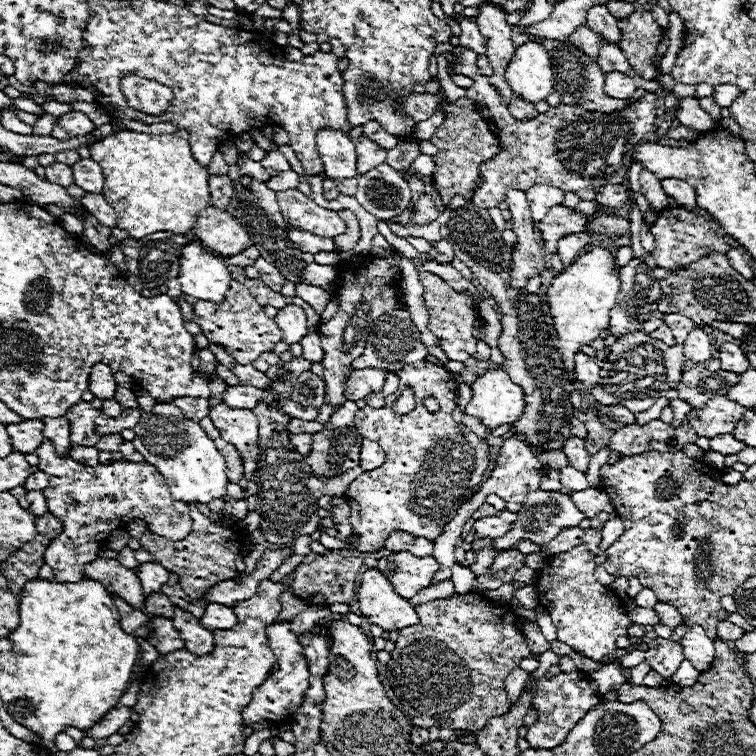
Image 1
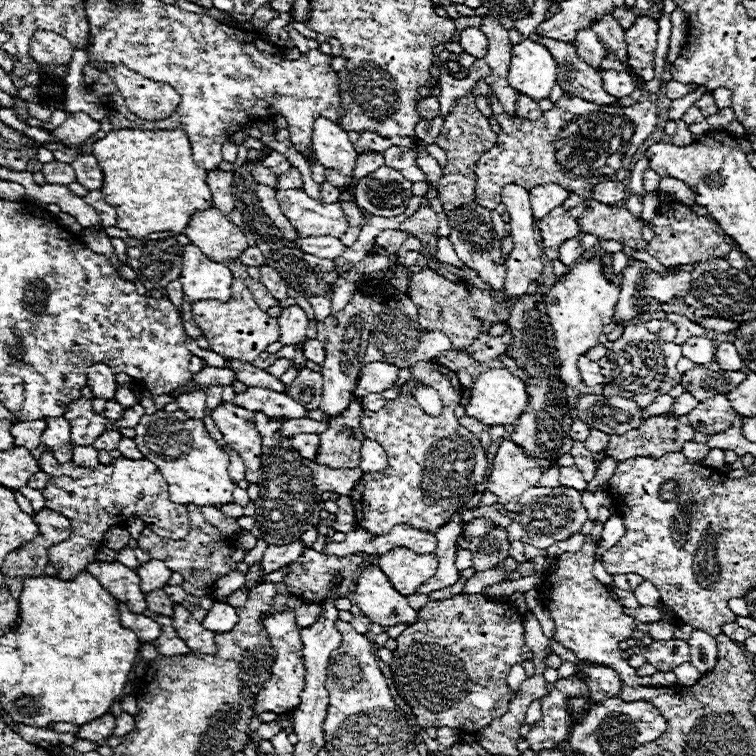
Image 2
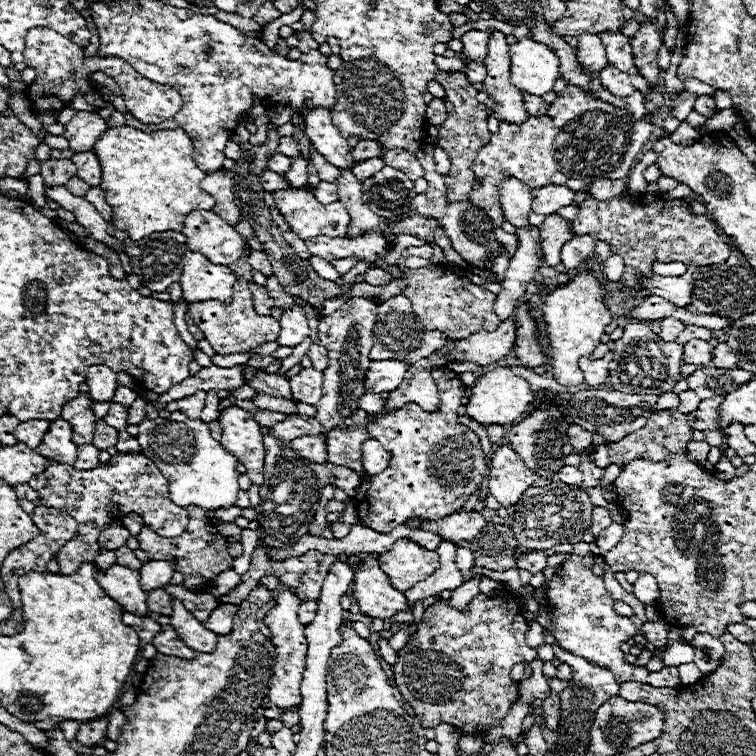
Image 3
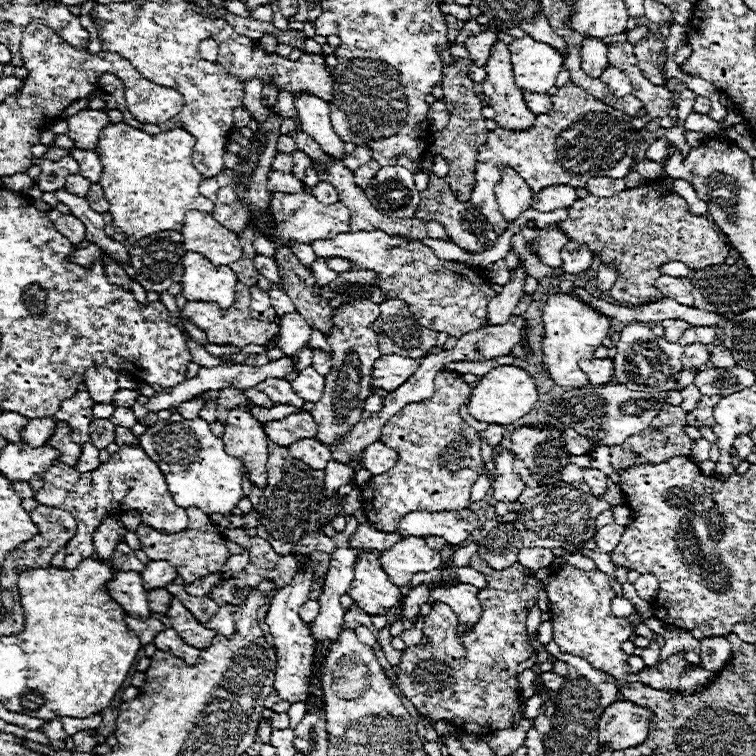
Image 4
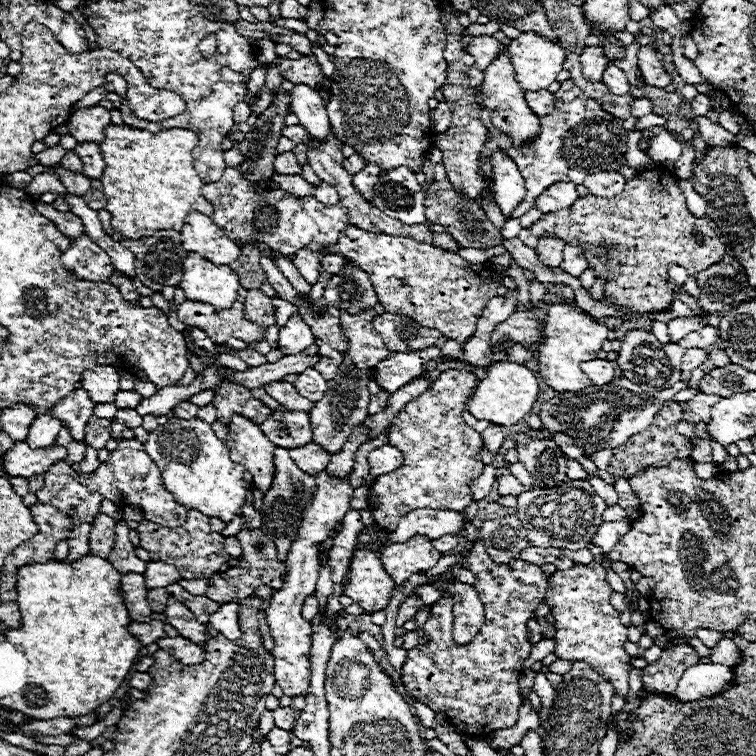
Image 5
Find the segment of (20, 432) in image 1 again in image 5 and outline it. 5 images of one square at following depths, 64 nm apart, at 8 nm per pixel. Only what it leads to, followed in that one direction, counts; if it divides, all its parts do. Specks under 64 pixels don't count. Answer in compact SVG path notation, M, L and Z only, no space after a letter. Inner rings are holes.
M42 414L36 418L36 422L32 422L26 444L30 444L32 448L52 446L60 428L62 428L62 422L58 422L58 418L50 416L50 414Z

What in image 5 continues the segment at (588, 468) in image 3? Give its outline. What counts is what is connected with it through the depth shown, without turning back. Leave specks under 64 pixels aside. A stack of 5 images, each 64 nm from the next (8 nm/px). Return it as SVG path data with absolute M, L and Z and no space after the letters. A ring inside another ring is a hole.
M588 476L588 482L592 484L594 492L606 502L606 506L616 506L618 504L618 492L614 490L612 484L606 484L604 480L594 478L594 476Z

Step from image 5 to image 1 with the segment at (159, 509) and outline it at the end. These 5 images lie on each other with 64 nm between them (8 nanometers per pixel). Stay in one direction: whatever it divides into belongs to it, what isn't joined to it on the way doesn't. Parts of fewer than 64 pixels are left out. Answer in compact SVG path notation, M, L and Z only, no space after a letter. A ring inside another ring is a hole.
M42 442L42 446L38 446L38 468L48 476L50 484L44 490L46 502L48 502L48 512L52 512L54 516L62 518L64 522L64 532L54 538L54 542L50 542L50 546L46 548L46 564L54 570L54 578L58 582L78 582L84 578L84 564L92 562L94 558L98 558L98 550L104 546L108 534L116 528L124 529L126 522L130 518L140 518L148 524L148 530L164 536L168 540L182 540L190 534L192 528L192 520L188 516L188 504L184 502L174 502L170 498L170 490L168 484L164 480L164 476L148 462L128 462L128 460L116 460L112 464L98 464L98 466L84 466L76 460L72 460L70 456L60 458L54 450L54 446L50 442Z

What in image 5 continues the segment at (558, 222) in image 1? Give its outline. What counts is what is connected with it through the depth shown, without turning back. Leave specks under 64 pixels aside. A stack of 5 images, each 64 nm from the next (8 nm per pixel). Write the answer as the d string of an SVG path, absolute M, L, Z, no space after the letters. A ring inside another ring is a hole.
M542 236L540 244L536 248L538 260L548 266L548 268L558 268L562 262L562 250L564 250L564 242L558 238L550 238L550 236Z

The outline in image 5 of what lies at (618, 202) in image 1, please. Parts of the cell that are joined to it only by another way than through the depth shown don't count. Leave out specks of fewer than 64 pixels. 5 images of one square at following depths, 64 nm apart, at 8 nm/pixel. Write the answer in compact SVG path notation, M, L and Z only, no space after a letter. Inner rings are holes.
M616 170L588 174L584 180L584 186L588 188L588 192L600 198L614 198L624 190L624 184L626 184L626 178Z

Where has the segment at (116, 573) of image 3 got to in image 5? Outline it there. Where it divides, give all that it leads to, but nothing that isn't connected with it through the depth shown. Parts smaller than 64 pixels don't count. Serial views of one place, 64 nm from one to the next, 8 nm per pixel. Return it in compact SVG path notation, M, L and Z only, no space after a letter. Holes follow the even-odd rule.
M122 574L122 592L126 596L126 608L130 610L130 618L138 622L150 622L150 606L146 600L148 588L144 584L142 574Z

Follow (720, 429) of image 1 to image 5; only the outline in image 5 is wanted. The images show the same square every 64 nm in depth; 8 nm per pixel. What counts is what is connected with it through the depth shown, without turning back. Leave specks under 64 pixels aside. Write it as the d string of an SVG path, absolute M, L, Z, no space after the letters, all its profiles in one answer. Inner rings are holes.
M696 394L692 400L688 400L684 412L684 420L694 424L694 422L710 422L710 410L714 406L714 402L718 402L718 396L714 394Z

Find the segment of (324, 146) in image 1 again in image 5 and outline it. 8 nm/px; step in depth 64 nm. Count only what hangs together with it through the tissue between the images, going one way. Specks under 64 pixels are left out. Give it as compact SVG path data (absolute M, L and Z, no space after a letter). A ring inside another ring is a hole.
M298 84L292 88L292 102L290 102L292 114L298 116L300 126L314 134L314 138L322 140L330 134L330 122L326 108L322 104L320 94L306 84Z

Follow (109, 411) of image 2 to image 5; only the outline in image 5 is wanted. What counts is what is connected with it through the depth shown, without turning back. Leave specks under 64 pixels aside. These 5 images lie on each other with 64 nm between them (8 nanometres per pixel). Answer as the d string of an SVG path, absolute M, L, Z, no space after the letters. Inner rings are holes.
M118 410L114 420L116 420L116 422L122 422L124 426L130 426L130 428L142 426L142 416L140 416L136 410Z

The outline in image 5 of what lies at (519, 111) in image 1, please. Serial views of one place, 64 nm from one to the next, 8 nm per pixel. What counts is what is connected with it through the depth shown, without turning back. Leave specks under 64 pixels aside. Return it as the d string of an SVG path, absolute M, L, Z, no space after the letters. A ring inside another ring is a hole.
M538 90L538 92L524 92L526 96L526 104L530 104L530 110L534 110L534 114L548 116L554 112L554 94L548 90Z

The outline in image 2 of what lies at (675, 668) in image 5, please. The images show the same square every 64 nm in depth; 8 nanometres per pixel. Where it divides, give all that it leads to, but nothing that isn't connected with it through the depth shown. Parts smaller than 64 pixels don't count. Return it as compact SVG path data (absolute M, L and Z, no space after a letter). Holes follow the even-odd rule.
M658 672L652 674L652 686L674 686L676 684L676 674L674 672Z

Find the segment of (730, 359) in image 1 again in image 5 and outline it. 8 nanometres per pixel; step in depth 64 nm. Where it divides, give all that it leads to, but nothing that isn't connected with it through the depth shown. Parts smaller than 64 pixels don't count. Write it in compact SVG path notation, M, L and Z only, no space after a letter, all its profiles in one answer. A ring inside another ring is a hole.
M712 348L708 352L708 360L710 360L712 366L726 366L726 364L730 364L730 358L726 356L726 352L718 350L718 348Z

